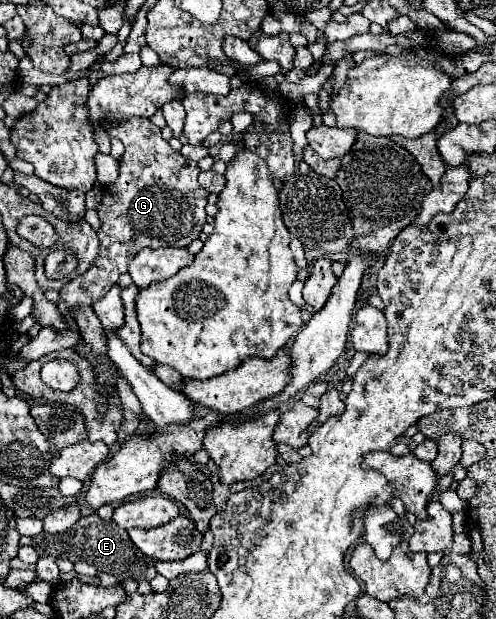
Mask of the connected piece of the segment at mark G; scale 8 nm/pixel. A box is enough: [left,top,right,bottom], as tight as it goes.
[18,117,210,361]

